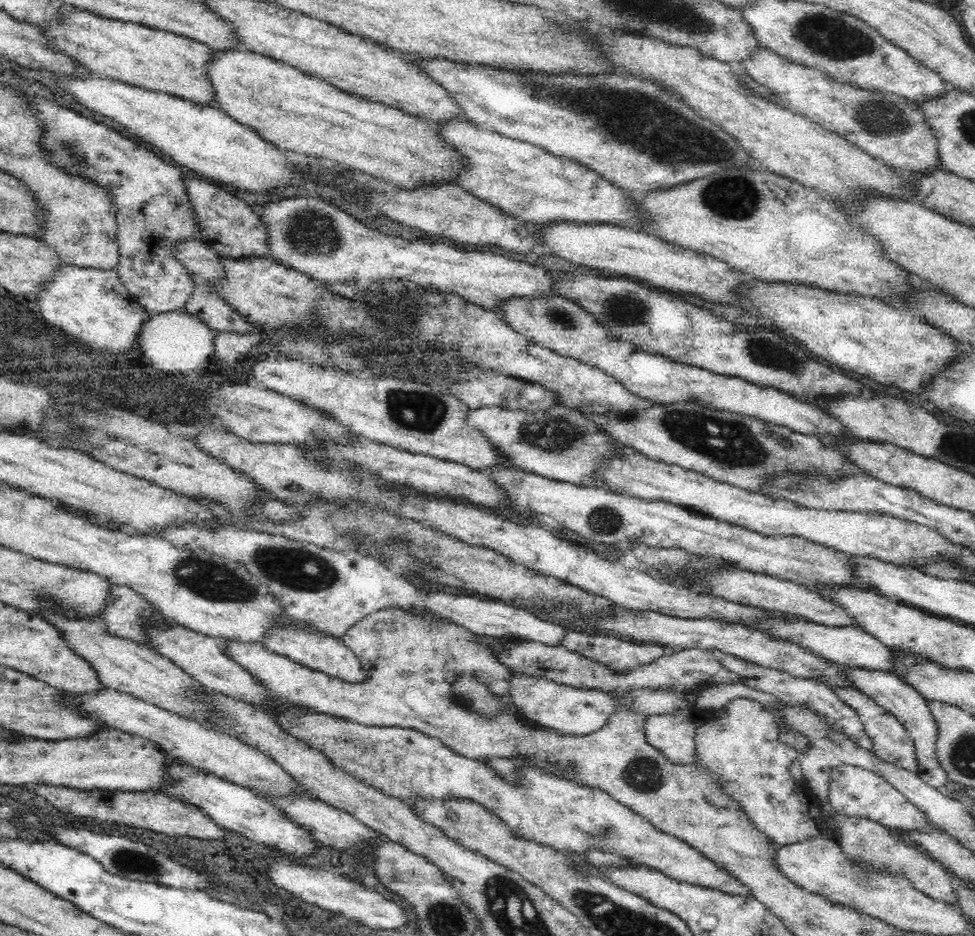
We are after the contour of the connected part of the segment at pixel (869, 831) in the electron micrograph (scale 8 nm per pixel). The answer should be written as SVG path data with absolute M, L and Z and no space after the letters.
M828 801L820 802L820 805L824 816L830 816L830 820L834 820L834 824L839 830L838 833L841 835L840 845L850 857L856 857L858 862L869 863L876 869L886 869L894 873L904 871L906 877L910 877L917 890L938 901L950 903L952 899L952 902L956 903L958 896L954 894L954 888L952 888L952 874L950 871L946 871L946 868L940 863L934 861L930 856L924 858L924 852L920 854L916 848L910 848L906 844L898 844L894 840L894 836L890 834L888 827L870 820L870 818L838 814Z

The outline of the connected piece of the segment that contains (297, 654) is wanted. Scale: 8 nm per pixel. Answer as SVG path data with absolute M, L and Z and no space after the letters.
M278 626L273 630L273 636L264 642L270 653L286 657L298 665L304 666L312 671L322 672L328 676L338 678L343 682L361 684L370 680L369 670L364 670L364 664L356 658L356 654L345 646L344 642L327 634L310 633L310 631L294 631L285 629L278 631Z

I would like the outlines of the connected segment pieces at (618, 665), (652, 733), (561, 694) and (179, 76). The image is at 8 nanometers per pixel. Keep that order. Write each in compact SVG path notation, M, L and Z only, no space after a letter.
M568 632L562 644L567 650L594 659L616 671L630 671L638 666L646 666L664 655L659 646L632 644L608 636L586 636L578 632Z
M686 707L670 713L649 715L646 718L646 737L671 761L694 761L696 729L704 722L706 714L701 709Z
M516 674L511 682L512 687L509 692L514 695L514 701L517 702L515 708L521 716L536 721L539 726L552 728L565 734L587 735L600 730L618 704L617 698L611 694L595 690L574 689L544 678Z
M77 7L66 14L62 25L40 29L48 33L52 45L64 49L92 69L95 78L107 77L136 88L217 107L217 90L210 78L210 64L216 60L216 52L201 42L135 22L111 21Z

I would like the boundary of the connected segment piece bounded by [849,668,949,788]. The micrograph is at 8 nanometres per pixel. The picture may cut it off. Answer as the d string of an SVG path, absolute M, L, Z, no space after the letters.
M850 668L849 671L851 683L858 690L872 697L878 703L878 706L885 708L888 712L896 716L910 731L918 757L918 770L916 770L916 774L934 788L944 786L949 781L949 778L946 768L944 768L939 758L937 743L940 736L940 727L938 727L938 719L934 717L932 709L930 709L929 699L914 689L908 682L905 682L904 679L896 675Z

